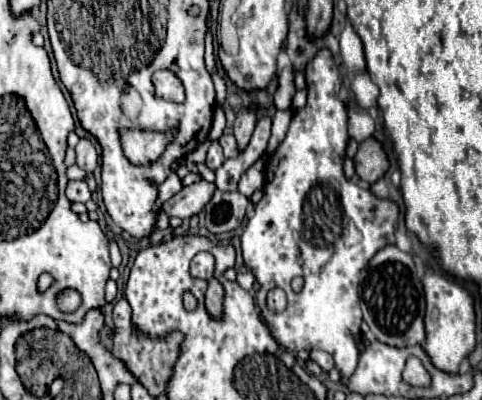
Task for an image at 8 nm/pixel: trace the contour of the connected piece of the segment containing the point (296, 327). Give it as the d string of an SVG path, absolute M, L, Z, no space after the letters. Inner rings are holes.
M328 48L320 50L320 52L316 54L316 58L314 58L314 60L308 64L308 68L306 68L308 102L306 102L306 106L304 106L302 110L296 110L296 112L294 112L292 122L290 122L290 130L288 130L288 134L286 134L284 142L282 142L282 144L280 144L280 148L270 156L270 164L268 164L268 168L266 168L264 196L262 196L262 200L256 204L256 212L254 212L254 216L248 220L248 224L246 224L246 228L244 228L244 232L242 232L242 238L240 238L240 240L242 240L242 256L244 256L244 264L246 264L246 268L254 274L256 282L260 284L260 290L256 292L256 306L260 308L260 314L262 314L262 318L266 320L266 324L268 324L268 328L270 328L272 338L274 338L278 344L286 346L290 352L300 352L300 350L314 350L314 348L320 348L320 350L324 350L324 352L332 354L332 358L334 358L334 366L336 366L336 370L340 370L340 382L342 382L342 384L346 384L346 382L348 382L348 378L354 374L354 370L356 370L356 366L358 366L358 346L356 346L356 340L360 338L360 324L362 324L359 295L360 270L368 264L368 260L370 260L370 258L372 258L380 248L384 248L384 246L388 246L388 244L394 244L394 226L396 226L396 218L398 218L398 206L396 206L392 200L378 200L370 190L360 188L360 186L356 186L356 184L348 182L348 180L346 180L346 176L344 176L342 162L344 162L344 156L346 156L346 142L348 142L348 128L346 128L348 116L346 116L346 106L344 106L344 102L338 98L340 84L342 84L342 80L340 80L340 72L338 72L336 62L332 60L330 50L328 50ZM296 276L302 276L302 278L304 278L304 286L302 286L302 290L300 290L300 292L294 292L294 290L290 288L290 282L292 282L292 278L296 278ZM272 288L282 288L282 290L286 292L286 296L288 296L288 306L286 306L286 310L284 310L284 312L280 312L280 314L270 312L270 310L268 310L268 306L266 306L266 292L268 292L268 290L272 290Z

